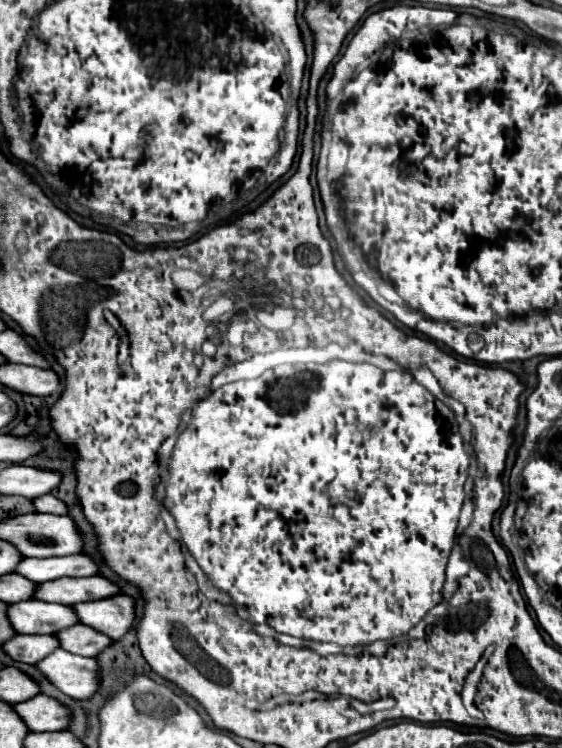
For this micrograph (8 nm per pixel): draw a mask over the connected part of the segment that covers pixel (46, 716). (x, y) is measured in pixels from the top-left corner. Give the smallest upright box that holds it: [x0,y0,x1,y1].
[14,694,68,732]

